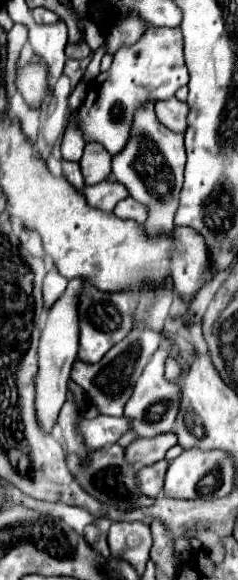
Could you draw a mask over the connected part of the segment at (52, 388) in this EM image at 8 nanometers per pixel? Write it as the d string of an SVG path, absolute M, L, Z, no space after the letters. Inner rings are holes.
M81 278L69 280L69 286L63 292L63 296L49 308L47 322L45 322L45 328L41 332L35 406L37 406L37 420L47 432L51 432L51 428L55 426L59 410L65 402L69 372L71 372L71 366L73 366L77 352L79 352L79 314L77 314L77 308L79 308L79 296L81 296L83 286L85 286L85 280L81 280Z

